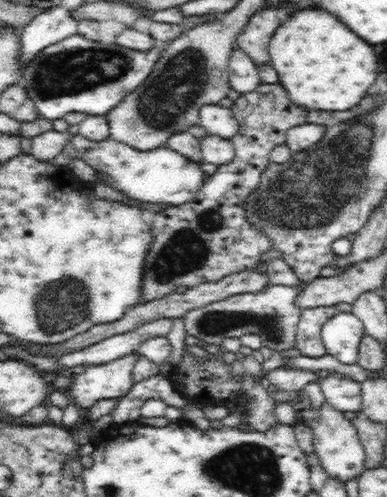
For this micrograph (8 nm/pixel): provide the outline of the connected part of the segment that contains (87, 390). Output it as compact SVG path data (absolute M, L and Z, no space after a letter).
M134 353L107 364L88 366L83 374L68 382L66 392L81 411L98 400L129 395L134 386L132 371L137 358L139 354Z

